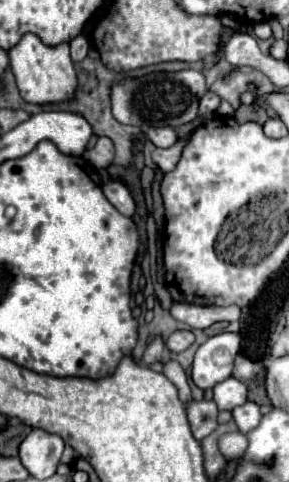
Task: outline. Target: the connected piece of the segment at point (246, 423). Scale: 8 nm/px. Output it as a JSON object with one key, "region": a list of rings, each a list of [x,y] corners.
{"region":[[[247,401],[245,405],[241,407],[235,407],[233,409],[233,419],[239,427],[241,433],[249,433],[253,427],[257,427],[257,423],[261,421],[261,411],[259,411],[259,405]]]}

